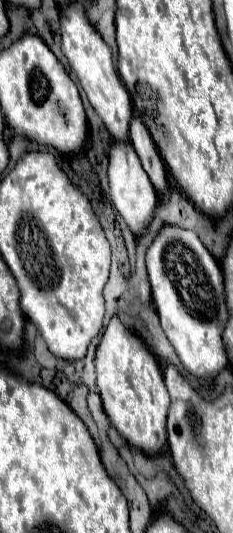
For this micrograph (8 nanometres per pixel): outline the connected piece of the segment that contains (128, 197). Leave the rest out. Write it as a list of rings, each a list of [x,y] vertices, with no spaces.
[[[113,143],[109,151],[109,187],[115,209],[125,219],[131,233],[135,237],[141,237],[153,219],[159,197],[153,185],[149,185],[149,177],[145,177],[145,169],[141,169],[141,161],[137,161],[137,153],[133,153],[133,147],[129,143],[127,145]]]

